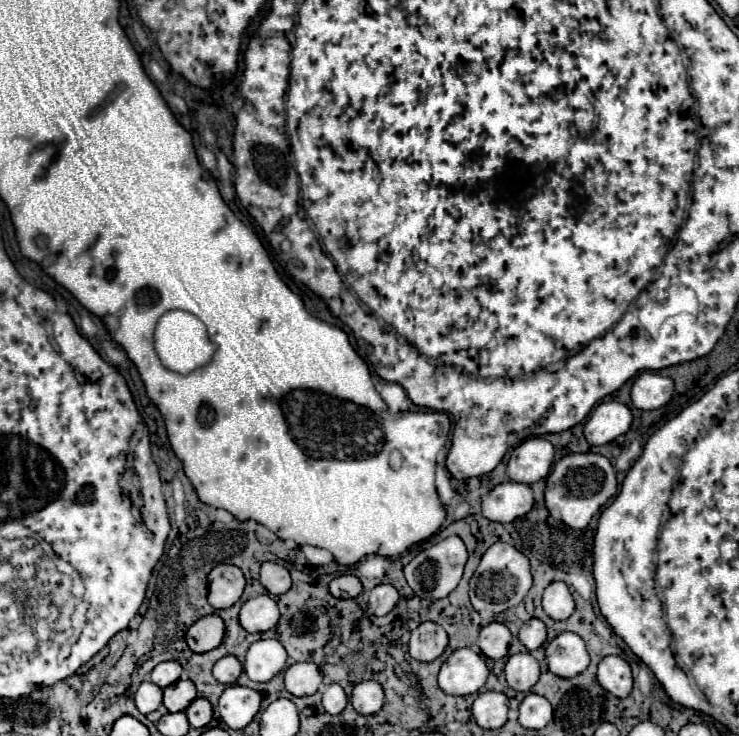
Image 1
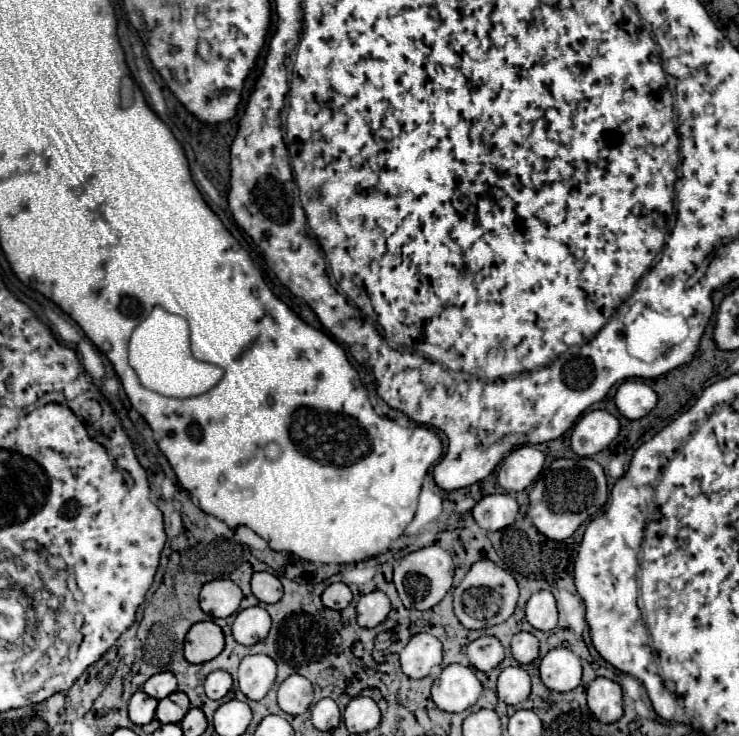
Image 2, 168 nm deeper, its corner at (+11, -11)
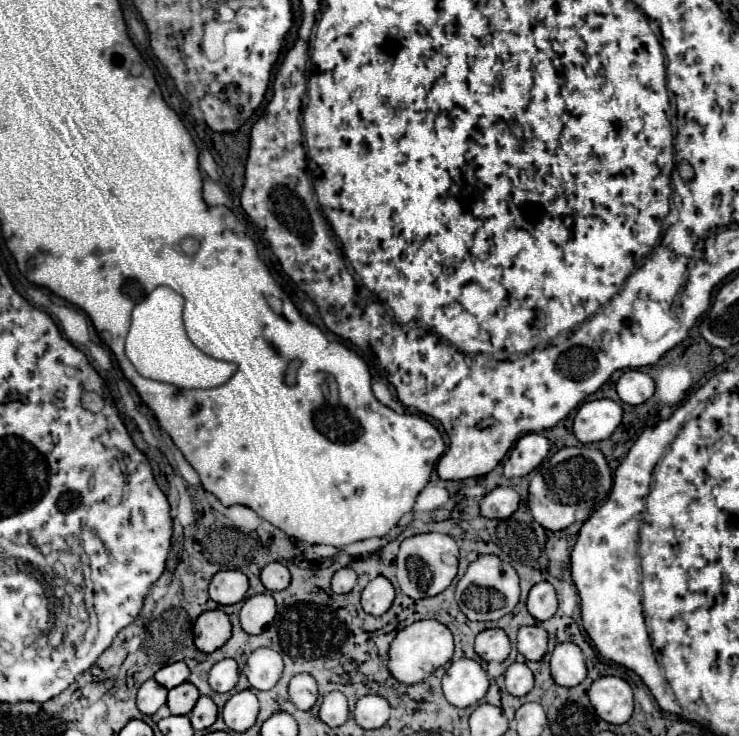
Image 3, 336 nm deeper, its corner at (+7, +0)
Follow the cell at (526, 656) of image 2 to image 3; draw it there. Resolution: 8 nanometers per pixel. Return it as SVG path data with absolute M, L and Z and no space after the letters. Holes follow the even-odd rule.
M524 626L518 630L518 652L530 660L538 662L546 654L548 636L540 626Z

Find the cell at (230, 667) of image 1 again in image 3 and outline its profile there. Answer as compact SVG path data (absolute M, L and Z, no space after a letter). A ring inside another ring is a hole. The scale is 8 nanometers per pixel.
M232 658L220 660L210 670L210 686L214 692L230 692L238 682L238 664Z

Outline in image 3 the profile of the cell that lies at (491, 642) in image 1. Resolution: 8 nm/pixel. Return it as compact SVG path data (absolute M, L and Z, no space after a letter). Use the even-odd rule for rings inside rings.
M490 628L476 636L476 654L486 662L504 662L510 654L510 640L504 630Z

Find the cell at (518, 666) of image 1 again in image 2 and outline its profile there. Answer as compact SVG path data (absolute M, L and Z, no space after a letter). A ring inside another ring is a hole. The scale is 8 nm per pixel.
M506 667L498 677L498 699L506 705L518 705L530 695L530 675L526 669Z

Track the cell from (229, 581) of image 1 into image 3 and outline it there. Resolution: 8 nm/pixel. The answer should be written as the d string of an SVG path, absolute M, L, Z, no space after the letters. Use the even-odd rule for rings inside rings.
M240 570L218 572L210 582L210 598L218 604L236 604L244 600L248 578Z

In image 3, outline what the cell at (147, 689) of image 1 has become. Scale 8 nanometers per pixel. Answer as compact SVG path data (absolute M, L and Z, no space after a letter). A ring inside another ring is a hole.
M146 680L138 690L138 710L144 714L154 714L162 704L166 704L168 690L156 680Z

